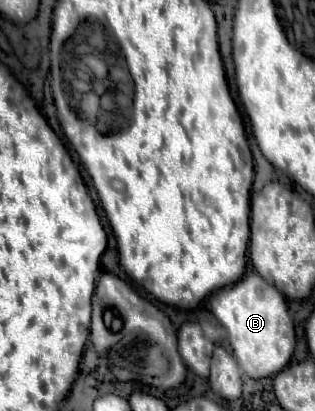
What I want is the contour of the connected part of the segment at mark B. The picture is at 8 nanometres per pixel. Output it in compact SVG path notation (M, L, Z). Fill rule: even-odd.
M247 269L241 281L215 291L209 299L209 307L217 321L227 329L233 355L249 377L263 379L275 375L291 361L295 351L295 327L289 315L287 299L257 271Z

